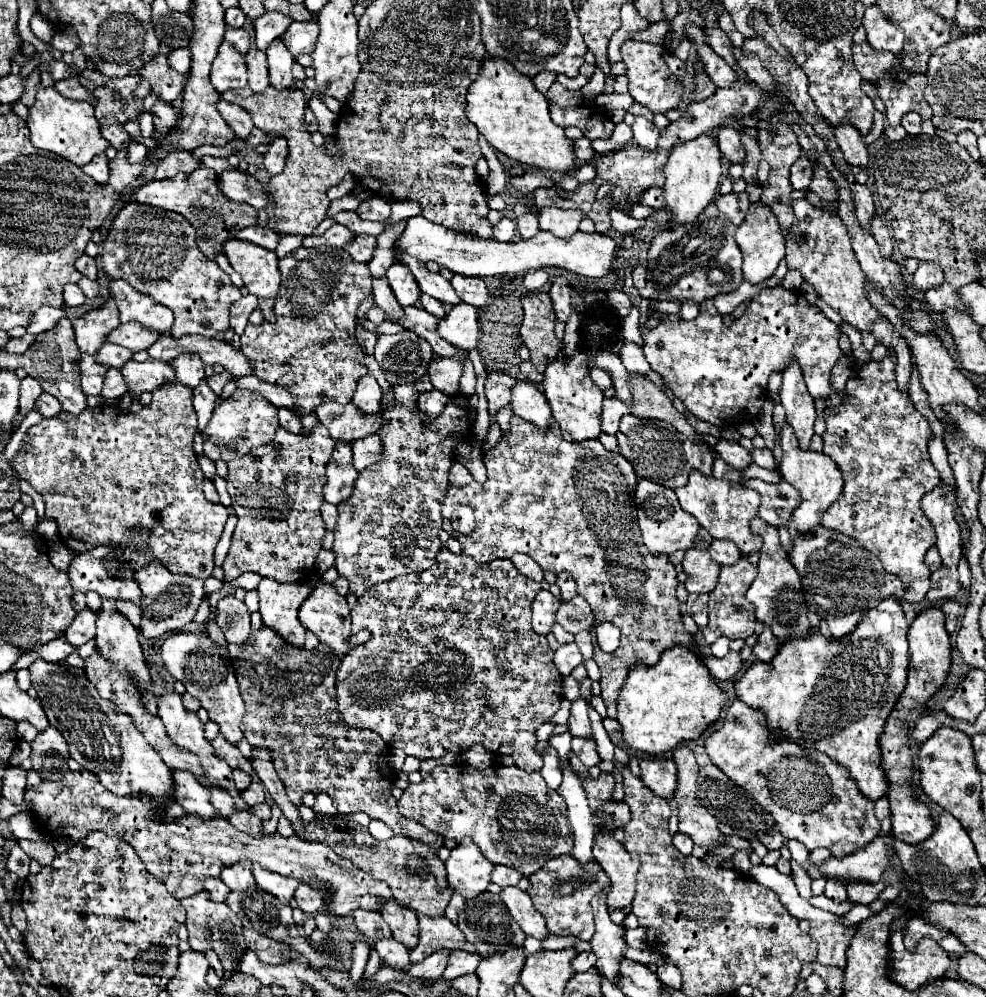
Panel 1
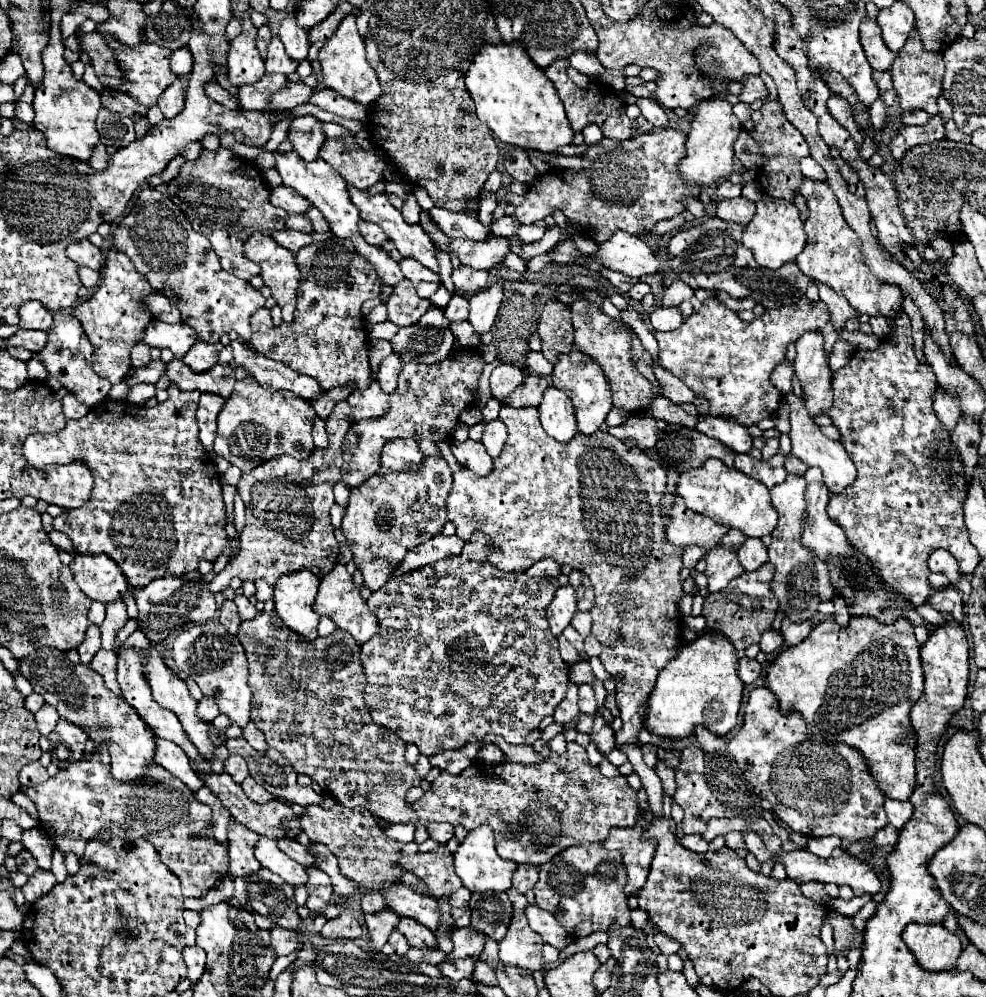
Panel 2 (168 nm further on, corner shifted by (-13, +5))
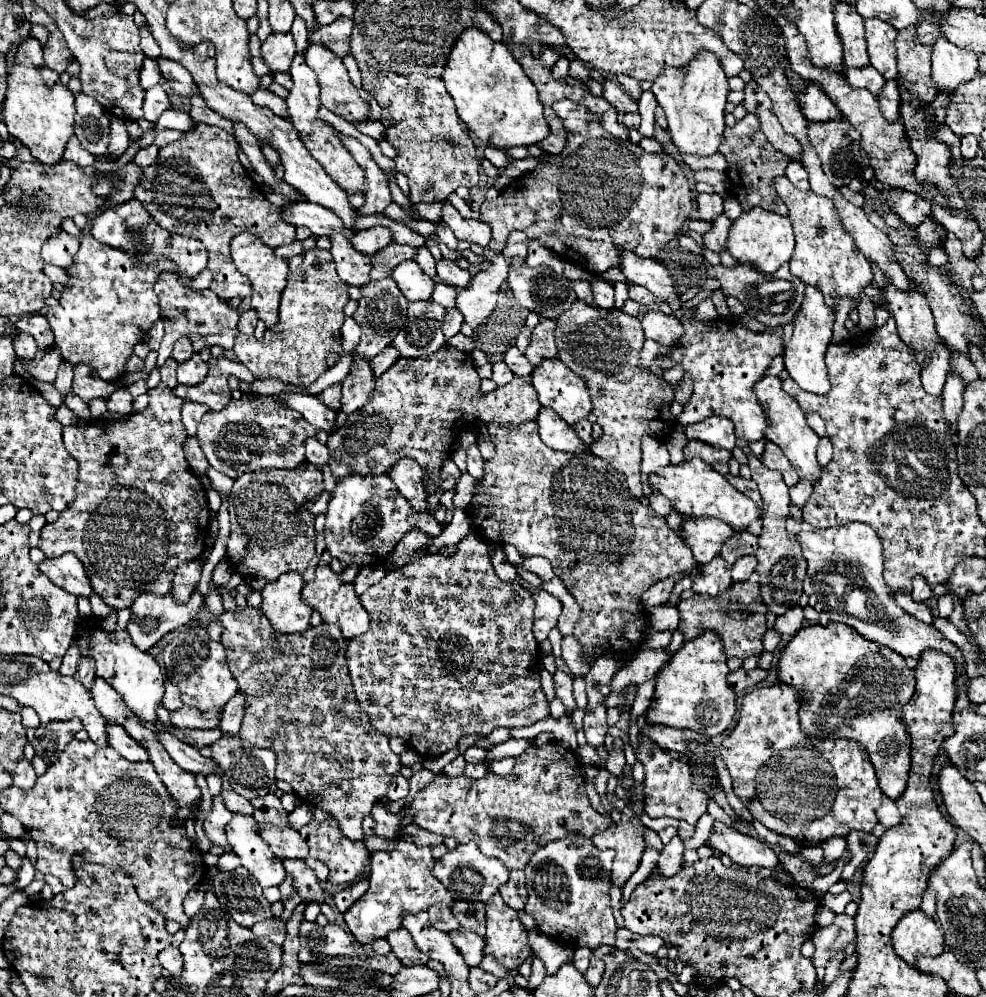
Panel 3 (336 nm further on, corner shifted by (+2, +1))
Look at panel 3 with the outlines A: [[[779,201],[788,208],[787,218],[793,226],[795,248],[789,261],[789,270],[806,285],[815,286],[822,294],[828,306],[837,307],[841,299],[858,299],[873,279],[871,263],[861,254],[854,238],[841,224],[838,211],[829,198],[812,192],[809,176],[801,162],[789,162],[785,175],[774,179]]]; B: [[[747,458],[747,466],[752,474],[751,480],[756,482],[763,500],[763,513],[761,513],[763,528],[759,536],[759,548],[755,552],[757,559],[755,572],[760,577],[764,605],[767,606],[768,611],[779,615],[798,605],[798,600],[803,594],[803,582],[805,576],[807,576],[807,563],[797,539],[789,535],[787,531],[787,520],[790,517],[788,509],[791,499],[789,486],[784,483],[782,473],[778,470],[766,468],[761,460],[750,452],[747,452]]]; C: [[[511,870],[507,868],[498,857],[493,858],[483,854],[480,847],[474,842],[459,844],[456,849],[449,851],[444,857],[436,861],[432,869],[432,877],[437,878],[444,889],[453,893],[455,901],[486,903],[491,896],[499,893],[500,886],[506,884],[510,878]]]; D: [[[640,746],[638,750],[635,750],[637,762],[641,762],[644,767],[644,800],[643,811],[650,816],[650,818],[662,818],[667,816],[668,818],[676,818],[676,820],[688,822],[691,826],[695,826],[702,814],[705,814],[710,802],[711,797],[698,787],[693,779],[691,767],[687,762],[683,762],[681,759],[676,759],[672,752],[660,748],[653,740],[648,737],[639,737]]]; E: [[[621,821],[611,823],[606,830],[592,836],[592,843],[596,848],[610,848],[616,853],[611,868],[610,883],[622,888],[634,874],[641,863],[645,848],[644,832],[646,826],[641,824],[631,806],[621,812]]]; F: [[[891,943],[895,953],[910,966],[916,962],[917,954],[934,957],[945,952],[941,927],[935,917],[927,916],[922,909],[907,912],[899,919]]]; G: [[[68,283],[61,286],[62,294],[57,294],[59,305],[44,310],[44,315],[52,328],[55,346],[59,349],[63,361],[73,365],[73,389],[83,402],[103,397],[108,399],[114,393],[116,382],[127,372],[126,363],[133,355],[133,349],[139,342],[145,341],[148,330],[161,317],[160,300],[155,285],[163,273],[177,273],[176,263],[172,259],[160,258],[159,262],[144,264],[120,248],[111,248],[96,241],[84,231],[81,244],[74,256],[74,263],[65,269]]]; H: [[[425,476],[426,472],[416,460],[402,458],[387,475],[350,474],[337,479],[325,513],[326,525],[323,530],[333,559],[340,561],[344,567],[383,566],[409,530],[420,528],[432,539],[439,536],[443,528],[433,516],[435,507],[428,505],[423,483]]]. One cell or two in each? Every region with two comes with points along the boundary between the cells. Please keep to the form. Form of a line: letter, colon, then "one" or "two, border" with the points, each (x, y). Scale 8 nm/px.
A: two, border (785, 175), (798, 189), (811, 189)
B: one
C: one
D: one
E: one
F: one
G: two, border (73, 365), (79, 363), (90, 365), (100, 377), (115, 383)
H: two, border (386, 475), (396, 486), (396, 489), (413, 512), (432, 514)

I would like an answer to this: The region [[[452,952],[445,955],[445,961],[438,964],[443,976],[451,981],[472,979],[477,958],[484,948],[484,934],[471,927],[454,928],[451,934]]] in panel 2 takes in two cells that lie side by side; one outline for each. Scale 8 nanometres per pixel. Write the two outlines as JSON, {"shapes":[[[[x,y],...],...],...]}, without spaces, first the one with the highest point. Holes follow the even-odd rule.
{"shapes":[[[[455,927],[451,939],[453,942],[452,952],[445,955],[446,961],[456,961],[466,957],[477,959],[485,945],[484,934],[471,927]]],[[[466,957],[456,961],[445,960],[438,964],[438,967],[446,978],[451,979],[451,981],[460,981],[461,979],[472,979],[476,963],[476,958]]]]}

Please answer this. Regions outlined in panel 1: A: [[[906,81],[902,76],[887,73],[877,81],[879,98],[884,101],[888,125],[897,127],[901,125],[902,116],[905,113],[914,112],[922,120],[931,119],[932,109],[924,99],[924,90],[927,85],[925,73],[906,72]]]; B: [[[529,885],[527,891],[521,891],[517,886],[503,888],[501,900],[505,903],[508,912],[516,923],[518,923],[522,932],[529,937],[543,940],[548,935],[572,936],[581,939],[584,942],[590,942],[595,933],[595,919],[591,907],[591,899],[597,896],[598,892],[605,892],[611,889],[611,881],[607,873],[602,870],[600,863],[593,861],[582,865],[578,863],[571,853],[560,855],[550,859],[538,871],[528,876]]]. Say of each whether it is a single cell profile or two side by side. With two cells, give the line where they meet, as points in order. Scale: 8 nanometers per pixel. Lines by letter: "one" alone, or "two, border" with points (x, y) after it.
A: one
B: two, border (526, 891), (530, 902), (541, 914), (550, 933)

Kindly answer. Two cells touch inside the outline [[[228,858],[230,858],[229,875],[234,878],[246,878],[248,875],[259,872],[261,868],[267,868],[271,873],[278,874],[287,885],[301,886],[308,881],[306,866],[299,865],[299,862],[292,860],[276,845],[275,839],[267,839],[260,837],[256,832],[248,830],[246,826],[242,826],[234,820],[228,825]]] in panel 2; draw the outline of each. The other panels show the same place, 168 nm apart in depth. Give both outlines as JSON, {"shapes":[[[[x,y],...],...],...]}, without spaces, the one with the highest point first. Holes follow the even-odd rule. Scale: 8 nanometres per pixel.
{"shapes":[[[[234,820],[228,825],[228,858],[230,858],[229,875],[234,878],[246,878],[259,872],[262,866],[255,858],[254,850],[260,836],[246,826]]],[[[260,837],[255,845],[254,855],[263,868],[278,874],[287,885],[301,886],[308,881],[306,866],[292,860],[276,845],[275,839]]]]}

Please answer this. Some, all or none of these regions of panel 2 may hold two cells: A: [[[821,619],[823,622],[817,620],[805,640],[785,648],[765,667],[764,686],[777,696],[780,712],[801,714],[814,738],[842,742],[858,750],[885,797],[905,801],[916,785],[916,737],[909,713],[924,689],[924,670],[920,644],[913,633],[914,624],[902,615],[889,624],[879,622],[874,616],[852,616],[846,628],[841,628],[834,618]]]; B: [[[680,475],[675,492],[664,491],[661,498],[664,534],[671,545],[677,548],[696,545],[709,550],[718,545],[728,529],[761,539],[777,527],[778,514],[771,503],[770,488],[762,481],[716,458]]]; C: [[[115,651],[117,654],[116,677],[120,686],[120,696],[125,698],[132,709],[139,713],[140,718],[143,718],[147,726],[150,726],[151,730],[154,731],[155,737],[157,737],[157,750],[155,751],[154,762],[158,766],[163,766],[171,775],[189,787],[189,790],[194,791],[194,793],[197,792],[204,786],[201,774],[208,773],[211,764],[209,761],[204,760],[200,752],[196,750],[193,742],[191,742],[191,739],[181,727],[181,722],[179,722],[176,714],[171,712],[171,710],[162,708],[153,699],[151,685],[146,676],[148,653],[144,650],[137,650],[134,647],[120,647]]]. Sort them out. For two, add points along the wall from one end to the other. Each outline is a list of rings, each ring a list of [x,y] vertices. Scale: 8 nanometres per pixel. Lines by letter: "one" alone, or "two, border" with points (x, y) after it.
A: one
B: two, border (676, 489), (689, 509), (728, 528)
C: two, border (157, 737), (174, 741), (189, 758), (193, 768), (200, 774)

